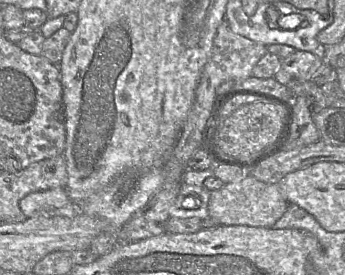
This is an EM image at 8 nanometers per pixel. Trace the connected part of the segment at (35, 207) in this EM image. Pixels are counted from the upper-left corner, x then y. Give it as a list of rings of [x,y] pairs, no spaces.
[[[62,187],[32,192],[23,197],[19,207],[27,218],[77,215],[78,206],[71,201]]]

